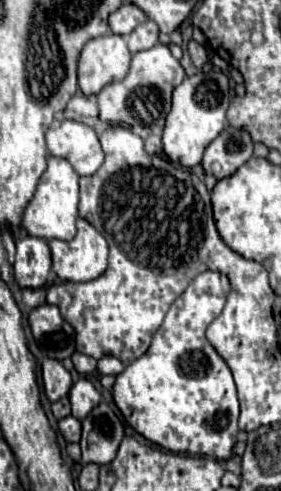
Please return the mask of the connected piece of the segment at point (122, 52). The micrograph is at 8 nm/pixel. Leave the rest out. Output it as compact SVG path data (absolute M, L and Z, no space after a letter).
M114 33L88 41L78 63L78 85L86 97L98 95L108 83L120 81L130 69L132 53L126 39Z

